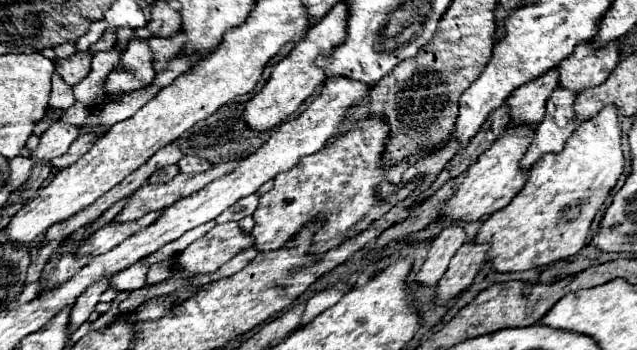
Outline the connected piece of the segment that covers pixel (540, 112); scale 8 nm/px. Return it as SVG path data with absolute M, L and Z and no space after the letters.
M552 67L552 71L548 71L548 75L542 75L540 79L532 79L520 85L508 97L512 123L514 125L524 123L524 125L536 127L544 119L546 99L556 87L558 87L558 67Z

